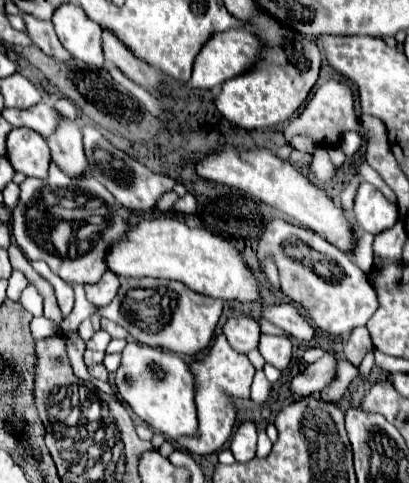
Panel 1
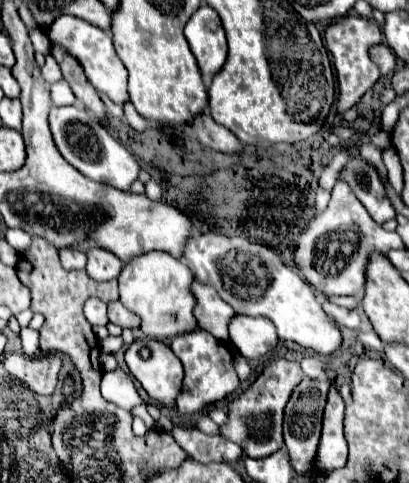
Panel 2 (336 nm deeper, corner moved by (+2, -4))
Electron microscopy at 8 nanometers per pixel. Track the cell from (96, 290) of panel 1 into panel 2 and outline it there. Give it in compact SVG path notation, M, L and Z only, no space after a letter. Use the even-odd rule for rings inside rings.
M88 248L86 272L90 278L100 280L100 282L112 280L112 278L118 278L120 270L122 270L122 262L118 260L116 254L104 248Z

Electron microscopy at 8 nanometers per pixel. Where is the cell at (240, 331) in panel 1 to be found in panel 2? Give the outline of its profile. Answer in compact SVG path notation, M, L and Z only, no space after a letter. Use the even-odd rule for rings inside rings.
M198 280L190 284L190 292L196 298L194 306L194 318L198 322L198 328L210 332L218 340L228 340L228 318L236 314L232 306L228 306L212 286L206 286Z

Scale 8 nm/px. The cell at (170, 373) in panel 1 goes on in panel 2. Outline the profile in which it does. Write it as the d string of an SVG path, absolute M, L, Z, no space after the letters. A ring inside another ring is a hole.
M150 338L134 340L126 350L126 364L152 400L166 408L174 406L176 394L182 386L184 370L168 344ZM144 346L150 348L150 358L146 360L140 356Z

